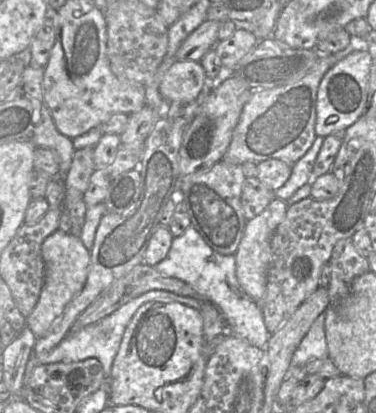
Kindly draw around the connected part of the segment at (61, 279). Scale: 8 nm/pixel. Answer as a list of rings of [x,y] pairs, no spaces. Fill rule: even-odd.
[[[60,229],[49,235],[42,244],[45,265],[45,280],[38,302],[30,315],[26,317],[27,327],[39,338],[62,315],[66,306],[81,292],[90,268],[90,251],[80,237],[65,233]]]

